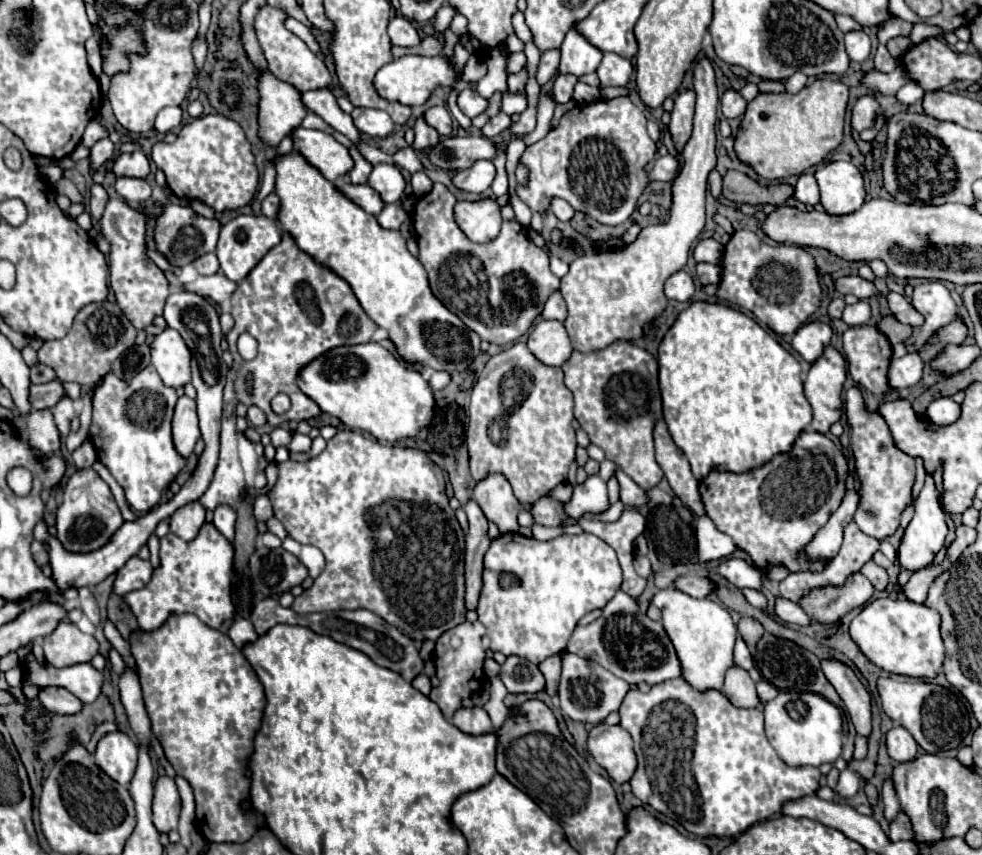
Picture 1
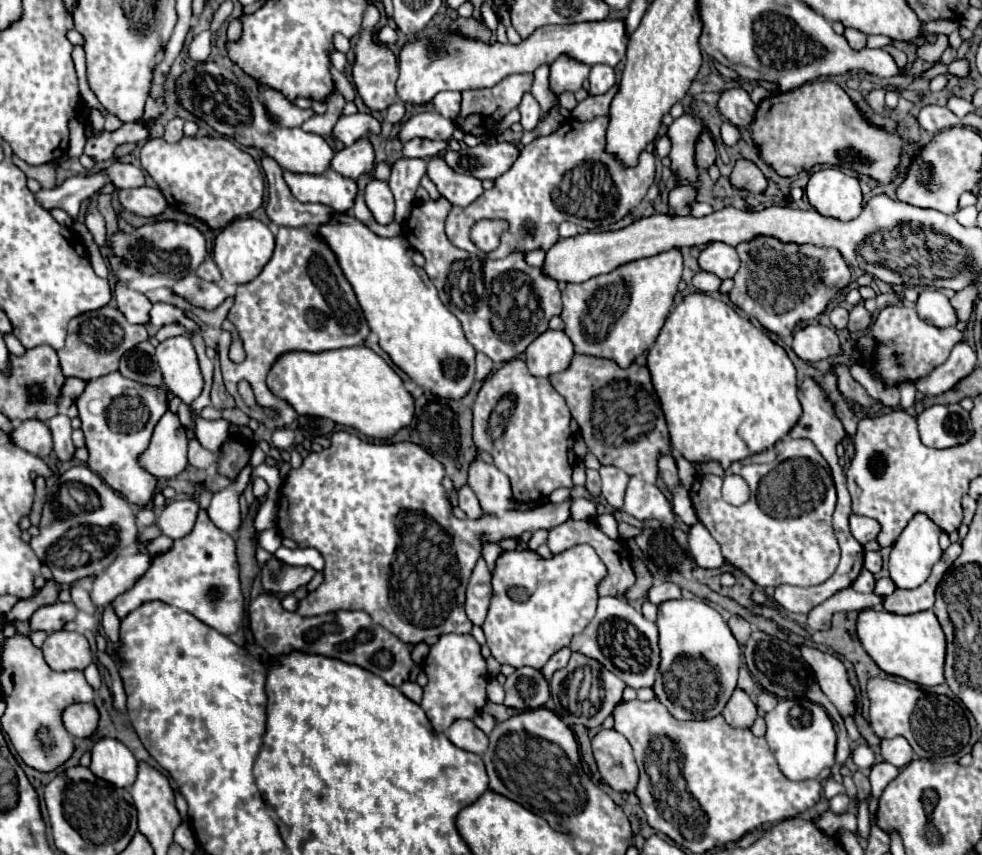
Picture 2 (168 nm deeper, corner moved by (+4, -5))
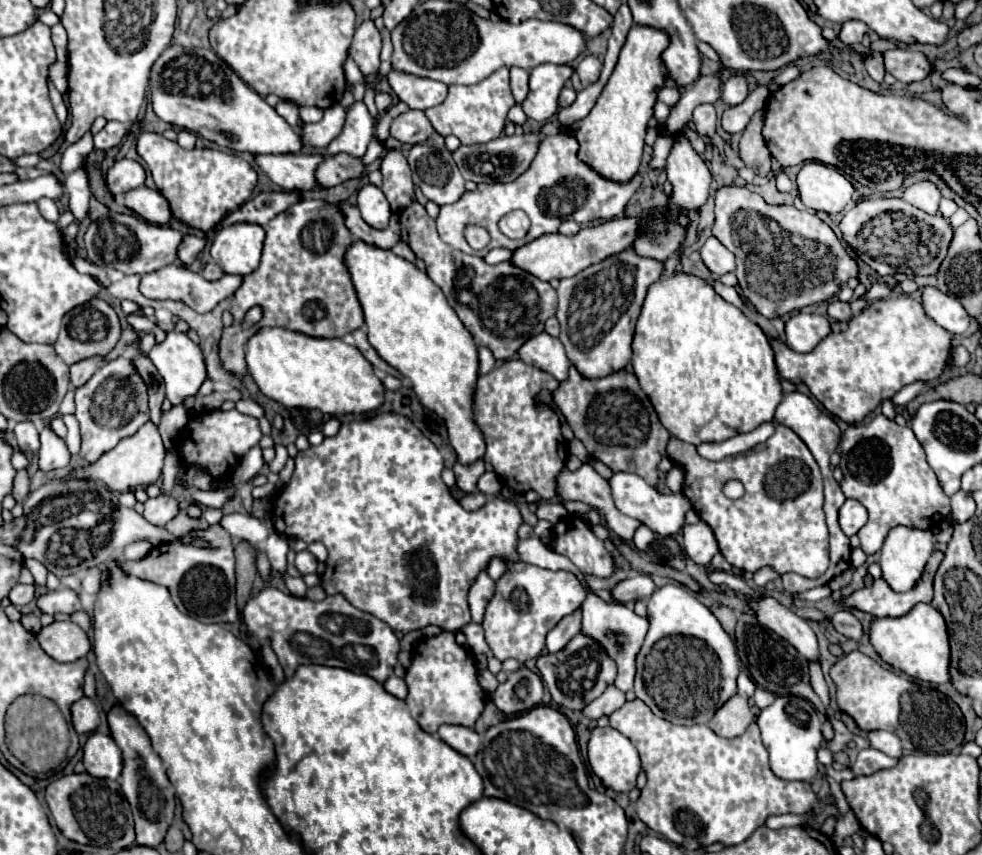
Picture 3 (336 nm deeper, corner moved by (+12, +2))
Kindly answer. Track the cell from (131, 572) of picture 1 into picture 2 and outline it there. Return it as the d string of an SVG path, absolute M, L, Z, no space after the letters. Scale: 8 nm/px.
M127 551L119 555L105 573L97 575L91 587L91 599L95 605L107 607L115 597L129 591L149 569L151 555L141 551Z

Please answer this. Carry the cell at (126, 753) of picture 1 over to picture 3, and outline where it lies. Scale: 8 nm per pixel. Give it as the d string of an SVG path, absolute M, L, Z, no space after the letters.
M93 732L83 748L83 764L93 778L117 780L121 774L121 750L111 736Z

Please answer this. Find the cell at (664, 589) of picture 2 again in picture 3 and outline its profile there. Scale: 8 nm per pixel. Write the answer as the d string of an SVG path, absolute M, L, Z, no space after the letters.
M631 574L629 578L621 580L615 584L609 592L613 602L627 604L627 602L637 602L637 600L647 600L655 590L655 584L649 576L645 574Z

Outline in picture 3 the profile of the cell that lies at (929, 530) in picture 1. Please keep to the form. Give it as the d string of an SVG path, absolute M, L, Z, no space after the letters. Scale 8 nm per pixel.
M897 526L893 528L887 538L885 544L881 548L881 570L883 570L883 580L895 590L895 592L907 592L915 586L915 582L921 578L923 568L929 560L929 556L933 554L935 546L933 546L933 534L929 530L917 530L917 528L905 528L905 526Z

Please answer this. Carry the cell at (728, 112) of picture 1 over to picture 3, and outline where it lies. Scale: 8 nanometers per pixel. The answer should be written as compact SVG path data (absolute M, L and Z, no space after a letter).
M735 74L735 76L731 76L731 78L723 84L721 96L723 96L725 104L735 106L735 104L741 104L741 102L747 98L747 92L749 92L749 82L747 82L747 78L741 76L741 74Z

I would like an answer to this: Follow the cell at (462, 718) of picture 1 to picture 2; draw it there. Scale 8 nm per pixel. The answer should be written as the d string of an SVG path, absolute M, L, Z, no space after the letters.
M459 719L447 729L447 737L461 749L471 753L483 753L489 745L487 735L471 721L471 719Z

